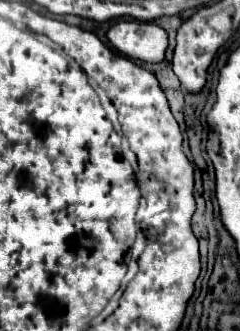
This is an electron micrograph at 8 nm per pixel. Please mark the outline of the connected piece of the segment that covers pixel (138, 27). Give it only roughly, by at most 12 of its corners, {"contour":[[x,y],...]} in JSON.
{"contour":[[119,20],[107,32],[121,54],[157,64],[167,32],[155,22]]}

